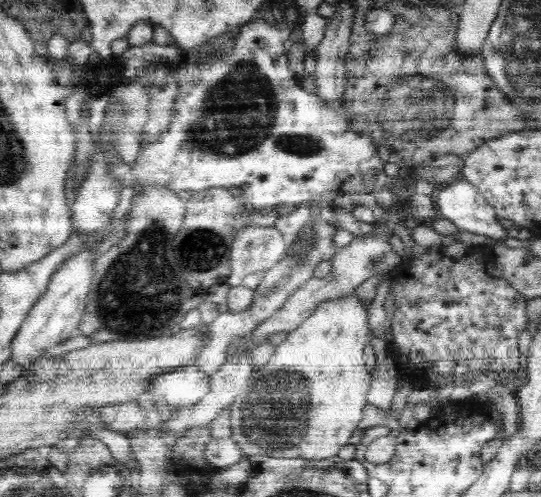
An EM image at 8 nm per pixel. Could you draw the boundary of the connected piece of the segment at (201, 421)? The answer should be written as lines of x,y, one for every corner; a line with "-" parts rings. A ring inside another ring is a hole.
250,355
248,357
242,357
236,362
227,360
218,367
216,372
211,374
208,392
206,392
196,404
178,408
177,415
171,416
172,418
167,422
162,422
160,431
162,431
162,433
170,431
170,433
176,435
176,438
184,439
185,432
188,429
210,426
212,420
216,420
215,418
220,415
222,409
228,410
230,406
234,406
248,391
251,385
252,372
252,358

